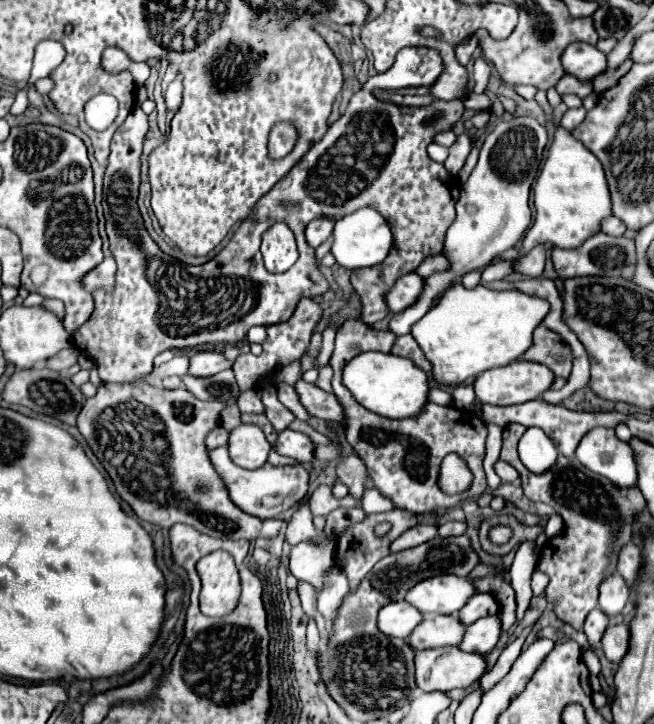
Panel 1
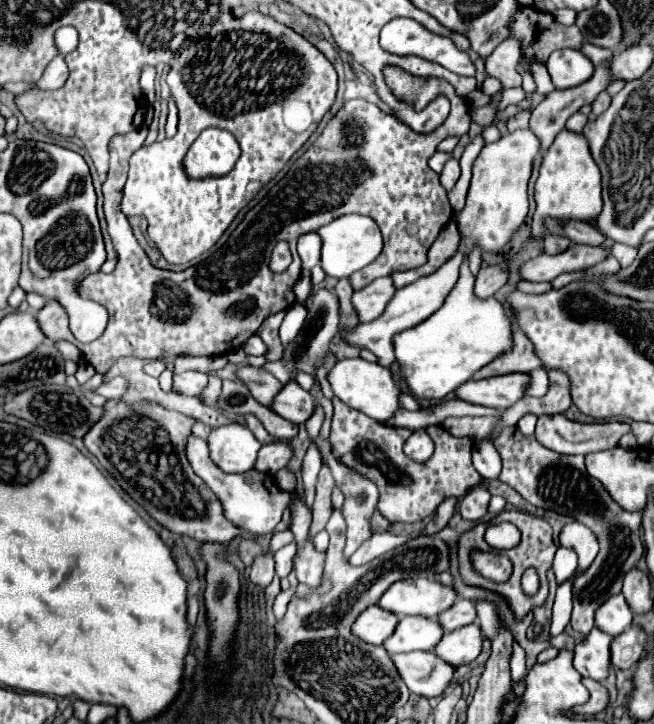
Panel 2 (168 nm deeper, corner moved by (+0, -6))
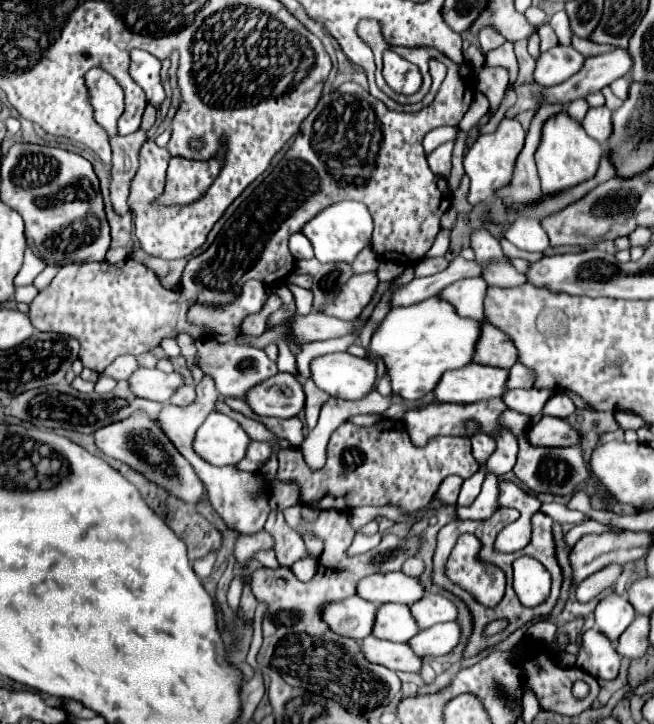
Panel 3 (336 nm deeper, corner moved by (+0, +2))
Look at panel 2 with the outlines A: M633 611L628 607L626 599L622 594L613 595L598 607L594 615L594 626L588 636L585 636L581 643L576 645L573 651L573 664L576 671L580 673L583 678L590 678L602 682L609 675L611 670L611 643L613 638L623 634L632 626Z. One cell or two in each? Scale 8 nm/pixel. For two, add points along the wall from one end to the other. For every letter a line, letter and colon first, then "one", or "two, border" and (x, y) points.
A: two, border (594, 626), (597, 626), (613, 637)

